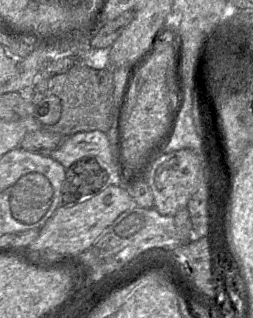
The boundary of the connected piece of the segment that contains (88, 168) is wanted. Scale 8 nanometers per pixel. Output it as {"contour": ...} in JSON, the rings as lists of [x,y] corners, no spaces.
{"contour":[[[84,157],[66,169],[62,204],[74,205],[107,186],[107,174],[94,157]]]}

